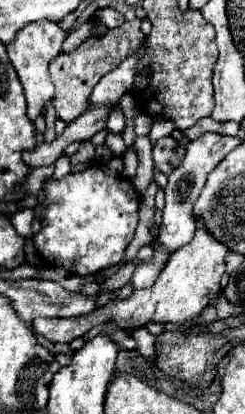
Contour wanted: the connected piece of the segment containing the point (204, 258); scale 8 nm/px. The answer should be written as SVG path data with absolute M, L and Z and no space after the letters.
M198 223L194 239L170 255L164 271L160 273L150 291L134 291L126 299L110 299L104 307L96 307L92 313L80 315L76 319L34 319L30 327L52 343L70 343L72 339L82 337L92 327L98 327L110 319L120 329L142 327L148 321L184 323L188 319L194 319L210 303L210 299L218 295L220 277L226 271L228 253L228 247L224 247L218 239L212 239L212 235L204 231L204 223Z

